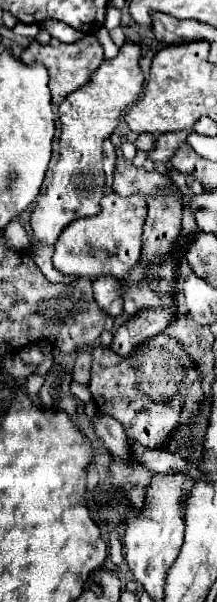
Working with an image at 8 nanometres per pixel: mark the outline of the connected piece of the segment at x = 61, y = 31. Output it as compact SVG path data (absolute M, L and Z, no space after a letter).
M45 21L45 23L41 23L41 27L47 29L53 37L57 37L63 43L75 43L77 39L83 39L85 37L83 31L73 29L67 23L61 23L61 21Z

